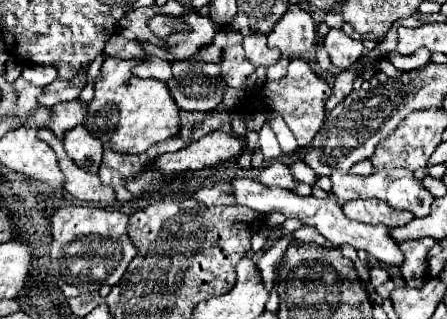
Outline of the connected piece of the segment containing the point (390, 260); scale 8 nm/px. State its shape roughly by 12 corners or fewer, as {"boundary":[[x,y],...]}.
{"boundary":[[238,178],[236,202],[280,212],[316,228],[334,246],[348,244],[400,266],[388,228],[344,216],[326,196],[298,196]]}

